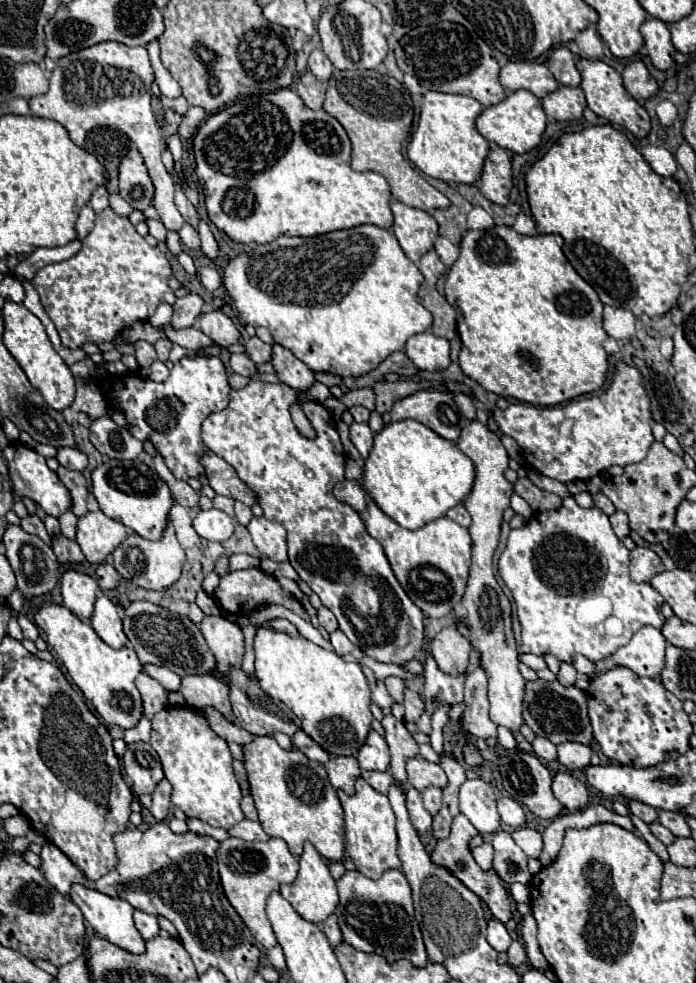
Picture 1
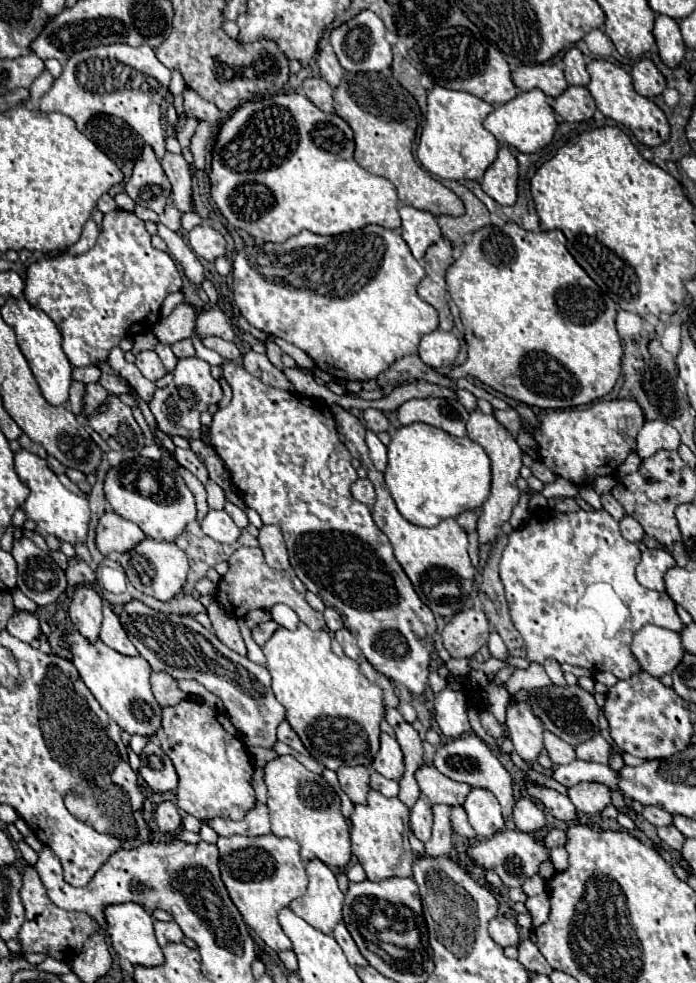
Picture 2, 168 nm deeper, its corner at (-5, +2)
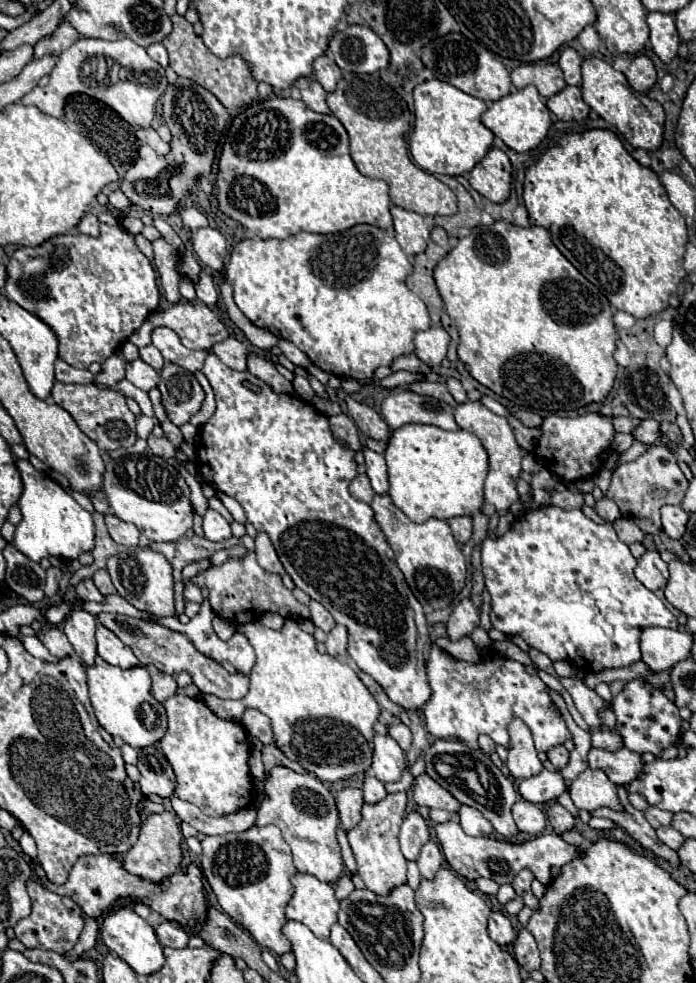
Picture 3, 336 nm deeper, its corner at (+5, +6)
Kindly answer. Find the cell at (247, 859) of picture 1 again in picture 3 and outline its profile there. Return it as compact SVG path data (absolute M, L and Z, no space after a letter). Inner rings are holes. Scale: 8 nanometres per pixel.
M253 826L239 834L207 836L201 846L201 870L219 906L233 922L245 926L261 948L277 956L291 952L291 942L283 934L283 926L287 922L285 904L293 894L291 876L297 868L287 842L281 838L281 830L277 826Z

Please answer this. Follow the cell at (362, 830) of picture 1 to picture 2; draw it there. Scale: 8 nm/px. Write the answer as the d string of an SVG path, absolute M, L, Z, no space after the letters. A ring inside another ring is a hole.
M371 788L367 794L367 804L355 806L351 824L353 854L369 880L379 882L389 876L411 876L413 854L409 846L409 810L399 798L387 798Z

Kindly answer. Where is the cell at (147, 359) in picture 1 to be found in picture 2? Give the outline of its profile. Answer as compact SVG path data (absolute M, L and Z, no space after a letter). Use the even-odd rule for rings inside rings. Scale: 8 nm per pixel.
M143 350L137 354L135 366L141 370L141 374L145 378L149 378L151 382L155 382L157 378L161 378L167 370L163 368L163 362L159 360L159 356L155 356L155 350Z

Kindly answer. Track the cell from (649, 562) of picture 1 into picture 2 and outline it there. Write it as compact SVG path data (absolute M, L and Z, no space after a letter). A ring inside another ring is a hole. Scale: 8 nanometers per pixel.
M645 550L637 566L637 580L645 588L665 590L663 576L673 566L675 566L675 560L665 550Z

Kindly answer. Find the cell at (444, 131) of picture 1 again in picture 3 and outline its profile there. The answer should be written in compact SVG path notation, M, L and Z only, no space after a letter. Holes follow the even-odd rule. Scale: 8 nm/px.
M437 78L425 80L413 88L415 126L408 146L412 159L431 174L459 176L469 172L493 146L493 132L481 124L481 114L487 104L481 98L469 96L459 88Z

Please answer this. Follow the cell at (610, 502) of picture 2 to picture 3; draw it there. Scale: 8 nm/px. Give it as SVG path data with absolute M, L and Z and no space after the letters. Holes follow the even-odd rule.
M603 496L601 500L597 500L595 512L597 512L605 522L615 522L615 520L619 520L619 518L621 518L621 512L619 512L617 504L615 504L613 500L605 498L605 496Z

